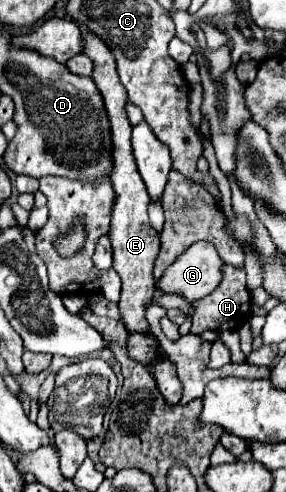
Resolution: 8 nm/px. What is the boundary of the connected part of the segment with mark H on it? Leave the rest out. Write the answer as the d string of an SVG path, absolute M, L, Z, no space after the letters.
M222 265L222 281L220 285L204 299L194 301L194 317L192 317L192 331L198 335L206 329L222 333L222 331L238 331L250 319L250 291L246 287L246 273L240 269L232 269L232 265Z

